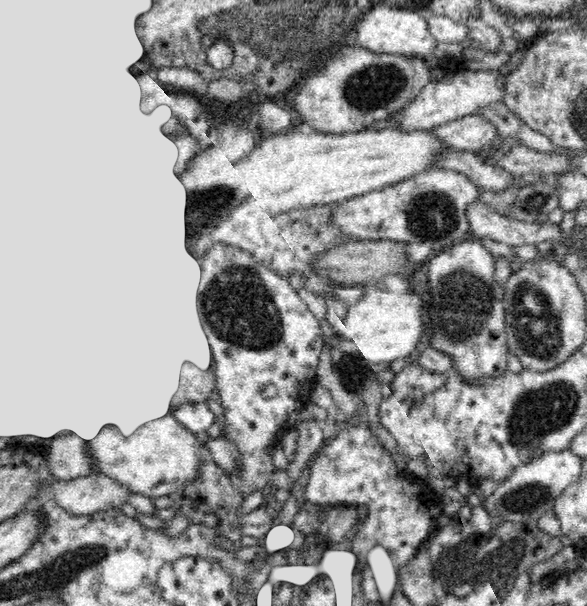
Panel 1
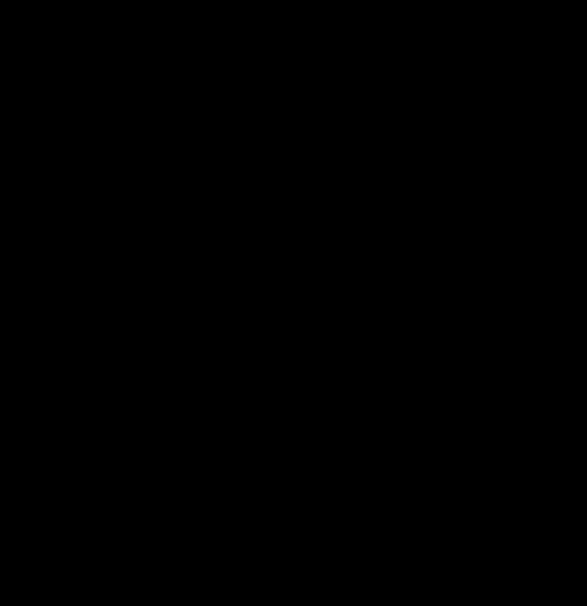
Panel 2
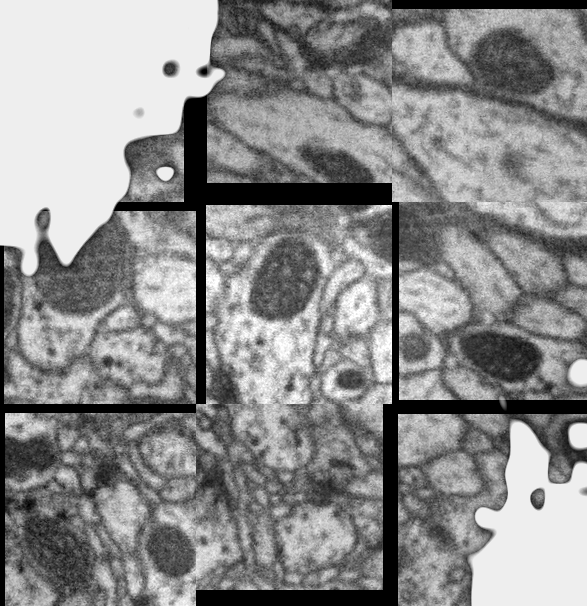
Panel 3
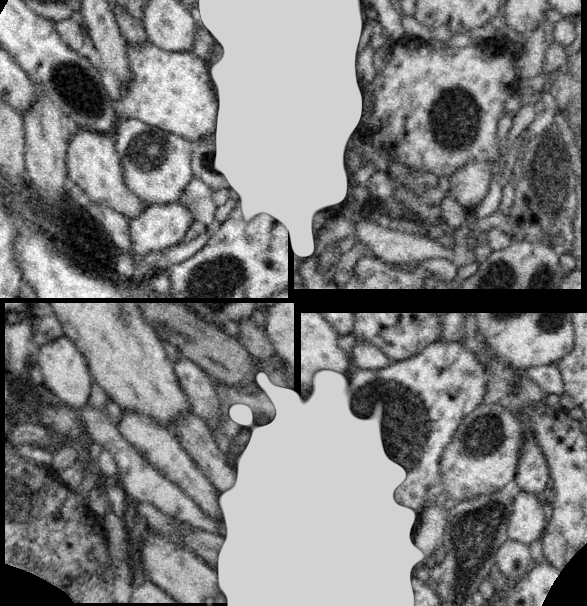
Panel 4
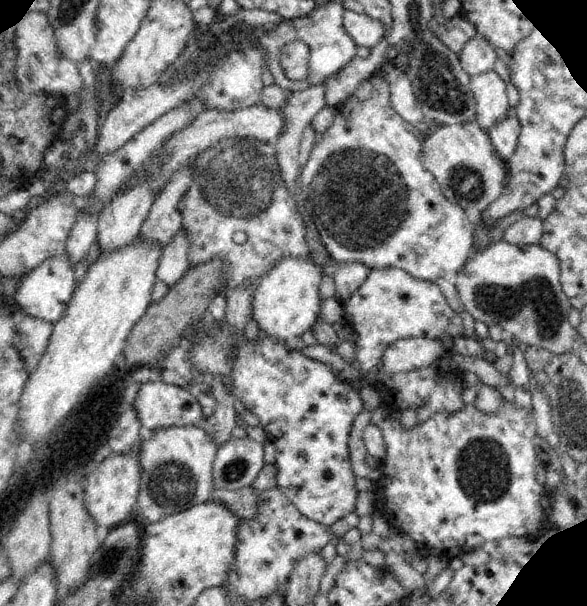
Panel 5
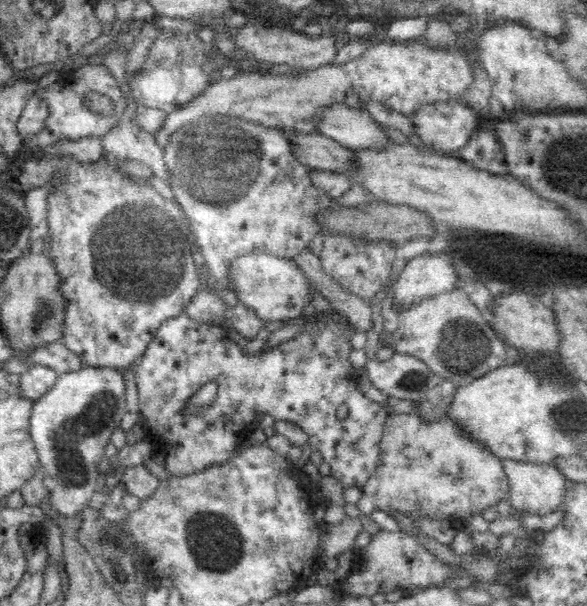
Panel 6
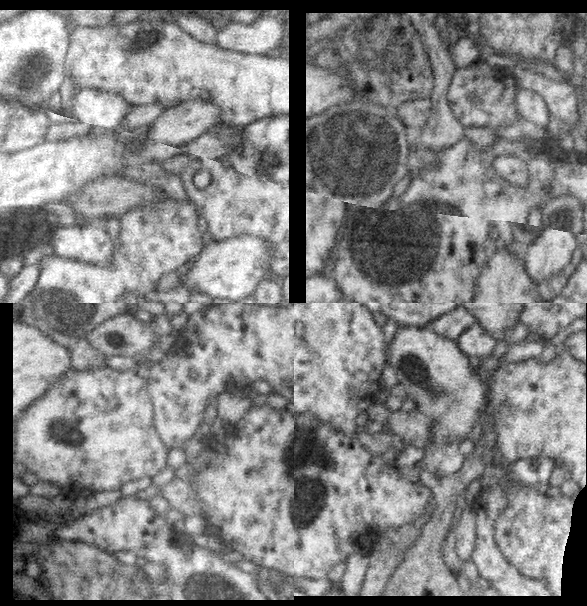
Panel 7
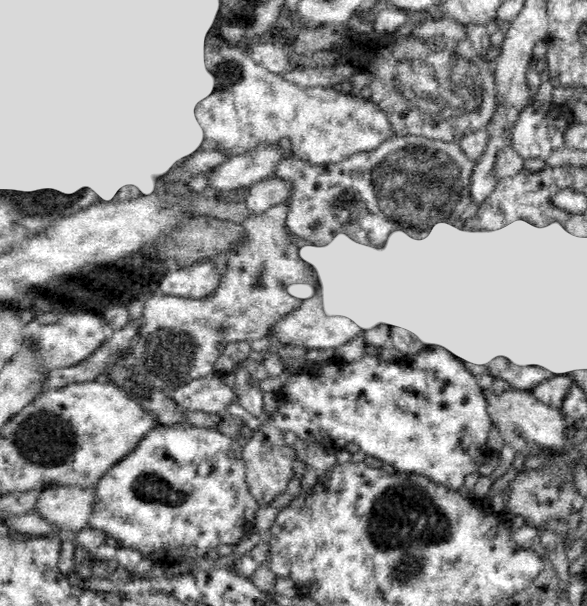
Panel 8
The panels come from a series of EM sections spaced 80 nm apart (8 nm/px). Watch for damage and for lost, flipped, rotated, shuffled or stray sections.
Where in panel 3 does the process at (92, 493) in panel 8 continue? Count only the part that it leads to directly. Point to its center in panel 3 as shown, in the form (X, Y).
(455, 473)

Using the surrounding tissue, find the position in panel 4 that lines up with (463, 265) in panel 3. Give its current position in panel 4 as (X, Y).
(62, 189)

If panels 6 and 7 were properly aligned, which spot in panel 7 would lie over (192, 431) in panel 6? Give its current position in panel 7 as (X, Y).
(326, 393)

